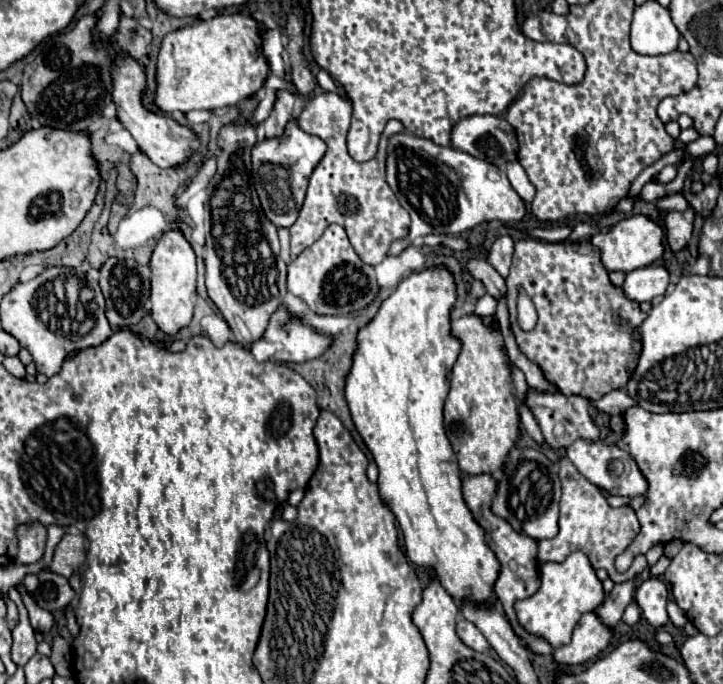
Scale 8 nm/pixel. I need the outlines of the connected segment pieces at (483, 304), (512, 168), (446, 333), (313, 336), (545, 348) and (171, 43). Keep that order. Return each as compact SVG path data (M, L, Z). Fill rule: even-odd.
M483 295L483 297L477 301L475 313L477 313L479 317L483 317L485 323L489 323L489 319L495 315L495 309L497 309L497 301L495 301L491 295Z
M509 163L507 165L507 177L511 181L511 187L517 191L517 195L525 201L531 203L535 199L535 185L531 185L527 173L519 163Z
M427 267L419 273L409 275L407 279L403 279L399 283L399 287L381 303L377 315L357 333L357 341L359 341L359 349L355 349L355 361L351 361L351 373L347 373L347 385L345 385L345 397L347 397L347 405L351 411L351 419L359 431L359 435L363 437L367 449L373 455L373 461L377 463L379 473L379 495L381 501L393 511L393 515L399 521L399 527L403 531L405 537L405 553L409 557L411 563L425 567L425 569L433 569L435 577L439 579L439 583L447 589L447 593L459 603L465 605L467 601L471 601L471 605L499 605L499 599L495 597L495 577L499 577L499 561L495 561L495 553L491 553L491 549L485 543L485 533L483 527L475 521L473 513L467 509L467 503L461 495L461 471L457 467L457 457L451 449L451 443L445 435L445 427L443 427L443 403L445 397L449 393L449 383L451 383L451 369L461 353L461 341L457 337L453 337L451 333L451 309L453 303L457 301L457 285L453 281L453 273L447 267Z
M281 305L265 329L265 339L275 345L275 359L283 363L303 363L325 353L331 337L317 333L313 327L301 323L293 313Z
M521 239L515 243L513 265L507 275L507 307L511 315L511 329L521 351L541 367L545 379L553 383L563 395L579 395L587 401L597 401L613 389L623 389L637 365L641 353L639 325L647 313L639 309L637 301L631 301L621 287L609 281L607 269L603 269L599 249L589 241L575 243L545 243L537 239ZM525 289L537 309L537 325L531 331L523 331L517 323L517 293Z
M231 13L231 15L217 15L209 21L203 21L203 23L195 23L195 25L189 25L189 27L183 27L183 29L177 29L169 35L165 35L163 43L161 43L161 51L159 51L159 59L157 59L157 97L155 97L155 103L161 111L165 113L187 113L187 111L193 111L193 109L217 109L217 107L225 107L225 105L235 105L243 99L249 99L255 91L259 91L267 79L267 75L271 73L269 71L269 65L267 65L267 59L263 57L263 37L261 37L261 31L265 31L265 23L263 21L255 21L251 15L243 15L243 13Z

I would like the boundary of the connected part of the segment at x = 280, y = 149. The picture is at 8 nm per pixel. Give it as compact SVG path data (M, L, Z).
M291 119L283 131L283 135L273 137L273 139L261 139L255 143L251 151L251 173L253 173L253 183L261 199L261 207L265 215L277 225L277 227L291 227L299 215L299 209L305 199L307 191L307 181L323 159L323 153L327 151L327 145L321 137L303 133L299 129L299 123Z

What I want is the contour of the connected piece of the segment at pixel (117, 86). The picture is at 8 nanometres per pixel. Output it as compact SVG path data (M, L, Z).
M119 57L115 63L115 75L113 75L113 103L117 105L117 119L133 135L139 149L155 165L163 169L171 169L171 165L183 165L183 161L189 161L199 151L199 139L189 127L177 123L175 119L145 109L143 105L145 89L147 89L147 77L141 65L133 59Z

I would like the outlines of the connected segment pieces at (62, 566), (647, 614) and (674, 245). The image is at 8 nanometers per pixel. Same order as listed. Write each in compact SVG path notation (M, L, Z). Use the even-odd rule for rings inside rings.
M65 535L55 547L55 555L49 569L63 577L71 577L75 571L79 571L83 561L85 561L83 539L79 535Z
M659 577L645 579L635 593L635 601L641 607L643 617L655 627L663 627L669 621L667 609L665 609L667 607L667 597L669 597L667 585Z
M687 209L685 213L667 213L665 217L665 231L667 231L667 243L673 251L679 251L687 245L691 233L693 233L693 209Z

